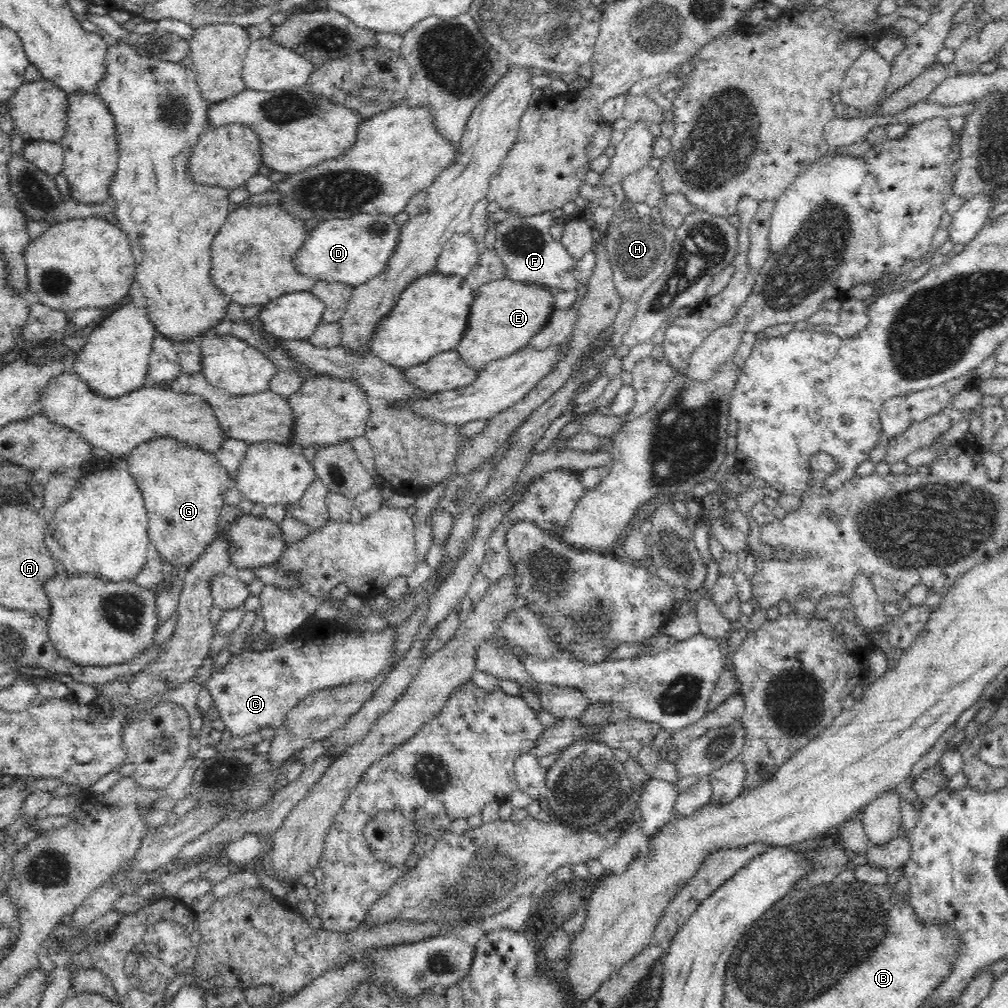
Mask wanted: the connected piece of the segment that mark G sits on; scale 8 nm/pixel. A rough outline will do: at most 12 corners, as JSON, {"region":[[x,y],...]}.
{"region":[[173,436],[125,456],[164,562],[192,567],[233,485]]}

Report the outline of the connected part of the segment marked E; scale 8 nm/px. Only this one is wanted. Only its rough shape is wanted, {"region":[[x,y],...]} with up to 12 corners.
{"region":[[490,280],[456,352],[482,371],[548,324],[550,288]]}

